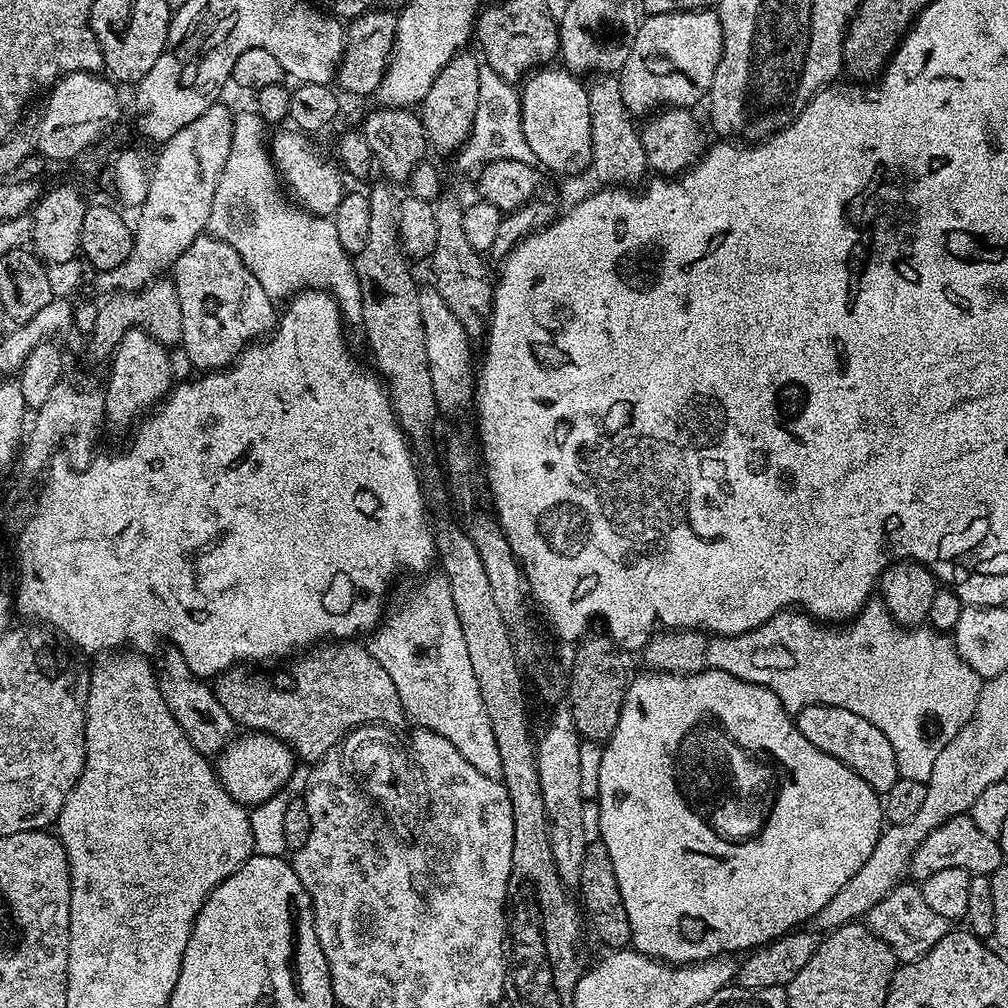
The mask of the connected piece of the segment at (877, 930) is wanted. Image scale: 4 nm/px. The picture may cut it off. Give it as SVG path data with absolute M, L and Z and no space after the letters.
M901 882L890 894L886 894L876 903L866 915L866 923L868 929L878 938L882 938L882 942L886 942L894 950L897 961L907 962L922 958L934 946L938 946L938 942L943 936L950 931L950 922L946 918L942 918L942 914L938 914L931 906L926 906L926 898L922 898L919 887L912 882Z

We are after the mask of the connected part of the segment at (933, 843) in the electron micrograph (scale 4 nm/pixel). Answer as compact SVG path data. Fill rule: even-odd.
M965 814L942 822L942 826L926 834L926 838L912 855L910 876L913 881L922 882L930 878L930 874L938 874L938 870L955 868L964 868L973 876L991 876L992 872L1001 868L1005 862L1006 854L1000 848L999 839L990 834L982 834L982 830L974 826L971 815Z

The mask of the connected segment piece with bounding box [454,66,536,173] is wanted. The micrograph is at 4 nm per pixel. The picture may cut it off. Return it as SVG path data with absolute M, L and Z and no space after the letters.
M481 67L478 74L478 110L474 114L472 133L464 141L464 147L455 153L456 164L464 172L475 173L490 162L513 160L536 164L534 150L526 143L526 134L522 134L520 117L520 92L513 81L504 80L493 68Z

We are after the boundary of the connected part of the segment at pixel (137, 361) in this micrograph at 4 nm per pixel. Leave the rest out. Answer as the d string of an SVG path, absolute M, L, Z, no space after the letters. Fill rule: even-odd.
M137 326L126 330L110 357L112 369L108 372L108 389L103 389L102 392L104 416L109 425L124 424L127 420L139 421L145 414L151 413L172 391L174 381L170 372L168 351L148 329Z

